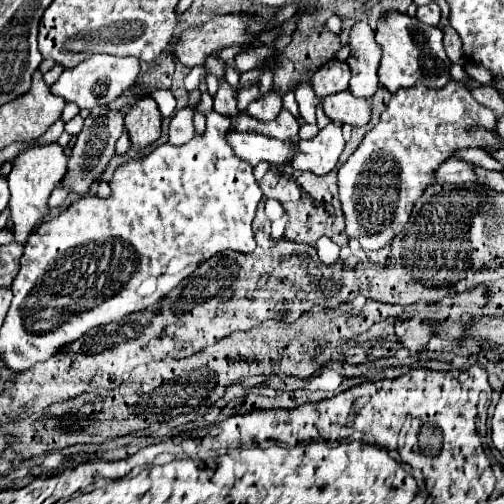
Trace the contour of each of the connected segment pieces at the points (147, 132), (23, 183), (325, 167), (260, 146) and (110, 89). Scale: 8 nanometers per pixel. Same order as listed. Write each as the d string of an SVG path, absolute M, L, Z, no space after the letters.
M144 97L144 99L136 101L136 105L132 105L132 109L128 109L124 119L126 119L124 125L128 129L132 149L142 151L160 137L162 115L152 97Z
M58 143L42 145L42 147L30 147L22 151L8 175L10 185L10 219L14 221L14 239L22 245L28 243L28 237L38 229L38 225L44 221L44 217L50 213L48 209L48 197L54 191L56 183L64 177L68 157L64 155L64 149Z
M328 123L324 129L320 129L320 133L314 139L300 141L298 147L304 155L310 155L314 159L310 171L314 175L326 175L336 167L340 153L344 149L342 129L336 123Z
M252 131L252 133L226 133L228 143L236 151L236 155L250 165L258 165L260 161L272 163L272 165L292 165L294 163L294 139L282 141L268 137L264 133Z
M96 55L88 61L82 61L76 69L68 69L60 75L60 79L50 87L52 95L66 99L68 103L76 103L80 109L94 109L96 105L106 105L114 101L124 89L128 89L140 71L140 61L136 57L108 57Z

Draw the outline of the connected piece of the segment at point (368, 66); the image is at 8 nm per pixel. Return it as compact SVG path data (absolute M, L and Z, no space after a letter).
M358 21L350 31L348 45L356 49L356 59L350 59L352 79L350 79L350 93L354 97L372 99L374 93L380 89L378 83L378 65L380 65L380 47L374 41L374 31L366 21Z

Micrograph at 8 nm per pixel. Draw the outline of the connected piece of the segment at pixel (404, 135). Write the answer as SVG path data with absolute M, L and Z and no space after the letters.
M448 83L444 89L428 89L424 85L414 85L412 89L400 89L386 111L380 115L380 121L374 129L370 129L360 143L360 147L348 157L348 161L338 169L338 193L344 213L344 231L348 239L356 239L364 251L378 251L390 247L396 233L408 223L412 207L422 197L422 193L436 181L438 167L456 155L460 149L482 149L484 153L492 153L502 145L496 143L490 147L486 141L476 141L468 135L472 127L484 127L488 131L496 131L496 111L480 105L470 91L460 83Z

